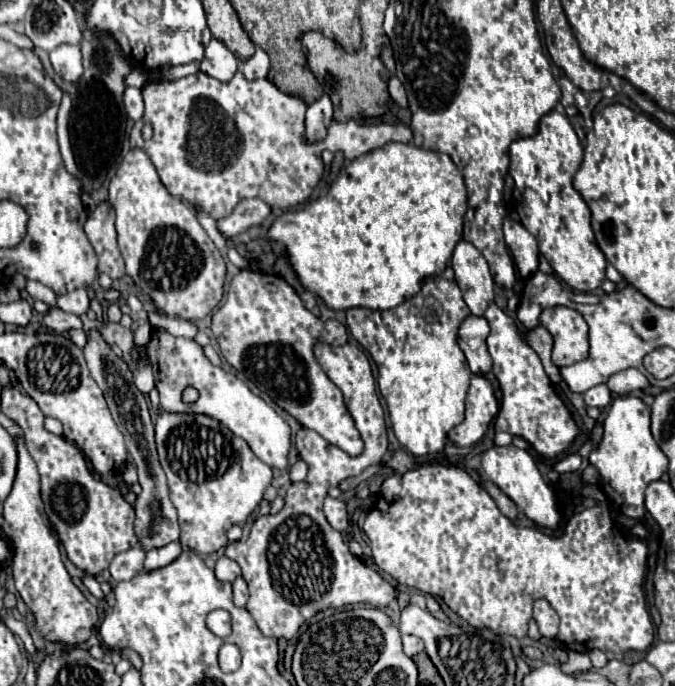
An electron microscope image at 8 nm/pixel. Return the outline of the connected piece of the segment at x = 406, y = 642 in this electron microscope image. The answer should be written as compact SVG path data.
M403 635L403 649L405 649L405 655L413 657L413 655L417 655L417 653L423 651L423 643L415 635Z

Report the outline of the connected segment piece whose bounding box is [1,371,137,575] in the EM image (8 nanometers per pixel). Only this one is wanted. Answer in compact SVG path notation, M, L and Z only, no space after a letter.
M11 371L11 389L1 393L1 411L13 419L25 431L27 451L37 463L41 475L41 497L45 503L45 513L49 515L67 557L87 575L97 575L105 571L111 559L137 545L137 535L133 535L133 507L123 499L123 495L103 481L95 481L85 465L81 449L67 441L65 437L45 431L39 405L19 389L17 379Z

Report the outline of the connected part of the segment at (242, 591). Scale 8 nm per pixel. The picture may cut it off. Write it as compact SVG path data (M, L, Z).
M237 577L233 581L233 603L237 607L243 607L247 603L247 583L243 581L243 577Z

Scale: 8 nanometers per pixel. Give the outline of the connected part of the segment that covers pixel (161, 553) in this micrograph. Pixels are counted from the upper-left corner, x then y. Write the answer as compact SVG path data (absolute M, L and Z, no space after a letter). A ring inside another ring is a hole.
M177 541L165 545L165 547L159 547L159 549L153 549L147 553L147 559L145 559L145 571L151 571L151 569L159 569L159 567L165 567L169 565L173 559L177 559L181 553L181 545Z

